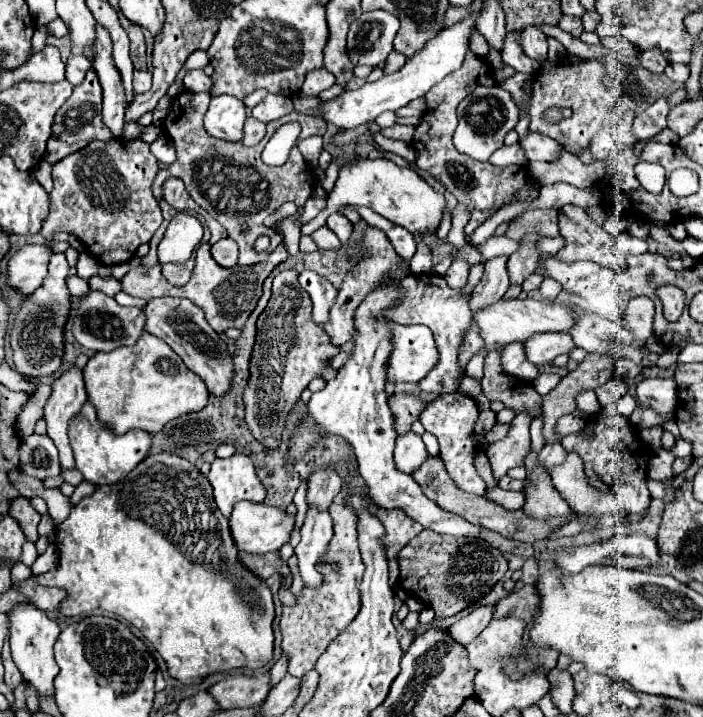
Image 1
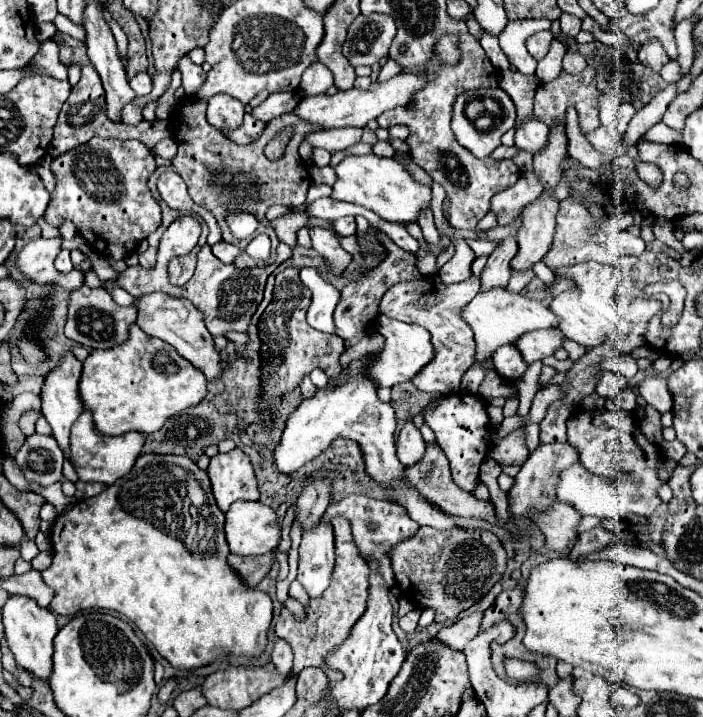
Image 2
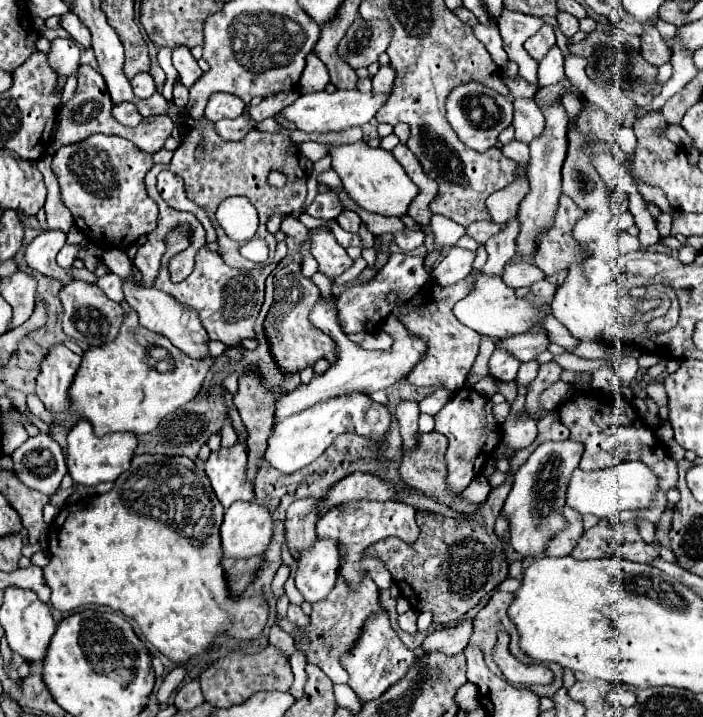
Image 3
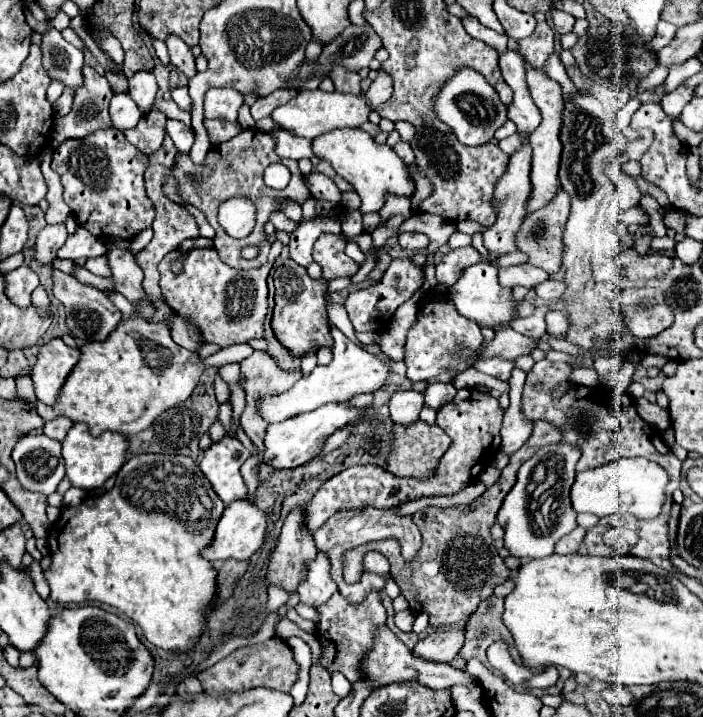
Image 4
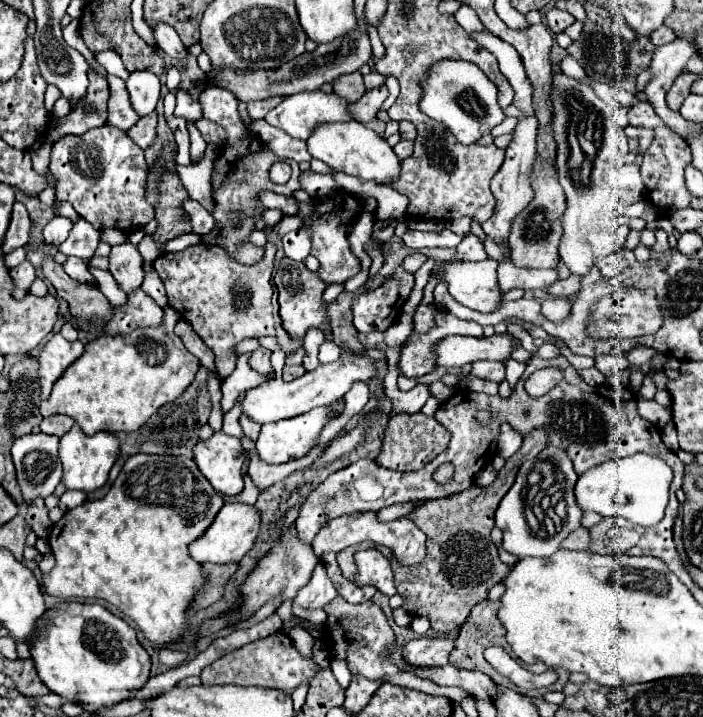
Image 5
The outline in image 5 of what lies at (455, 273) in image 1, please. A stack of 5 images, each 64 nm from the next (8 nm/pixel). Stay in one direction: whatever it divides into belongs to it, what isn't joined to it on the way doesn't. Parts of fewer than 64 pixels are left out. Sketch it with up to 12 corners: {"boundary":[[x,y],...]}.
{"boundary":[[468,236],[458,244],[452,262],[480,262],[486,256],[482,242]]}

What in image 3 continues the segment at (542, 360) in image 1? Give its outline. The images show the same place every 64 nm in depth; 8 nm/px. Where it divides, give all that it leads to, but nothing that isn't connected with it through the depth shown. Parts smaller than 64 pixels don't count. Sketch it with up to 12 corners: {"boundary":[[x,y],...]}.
{"boundary":[[524,332],[502,340],[502,348],[522,362],[546,352],[546,332]]}

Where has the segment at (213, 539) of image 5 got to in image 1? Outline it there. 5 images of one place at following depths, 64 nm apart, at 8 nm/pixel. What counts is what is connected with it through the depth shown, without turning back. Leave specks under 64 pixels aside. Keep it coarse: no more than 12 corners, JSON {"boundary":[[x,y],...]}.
{"boundary":[[238,502],[230,516],[238,550],[278,552],[296,518]]}

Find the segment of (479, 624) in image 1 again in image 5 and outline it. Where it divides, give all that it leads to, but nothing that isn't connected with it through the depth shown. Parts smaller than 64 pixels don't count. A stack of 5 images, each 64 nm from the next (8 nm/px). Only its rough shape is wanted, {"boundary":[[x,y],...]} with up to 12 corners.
{"boundary":[[456,634],[422,636],[404,646],[416,668],[446,666]]}

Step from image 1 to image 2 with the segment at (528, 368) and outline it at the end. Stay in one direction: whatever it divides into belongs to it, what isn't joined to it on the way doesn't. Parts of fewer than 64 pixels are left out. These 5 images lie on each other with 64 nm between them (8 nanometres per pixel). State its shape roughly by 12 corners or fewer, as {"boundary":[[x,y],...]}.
{"boundary":[[514,344],[494,352],[496,372],[506,380],[520,378],[528,364]]}

